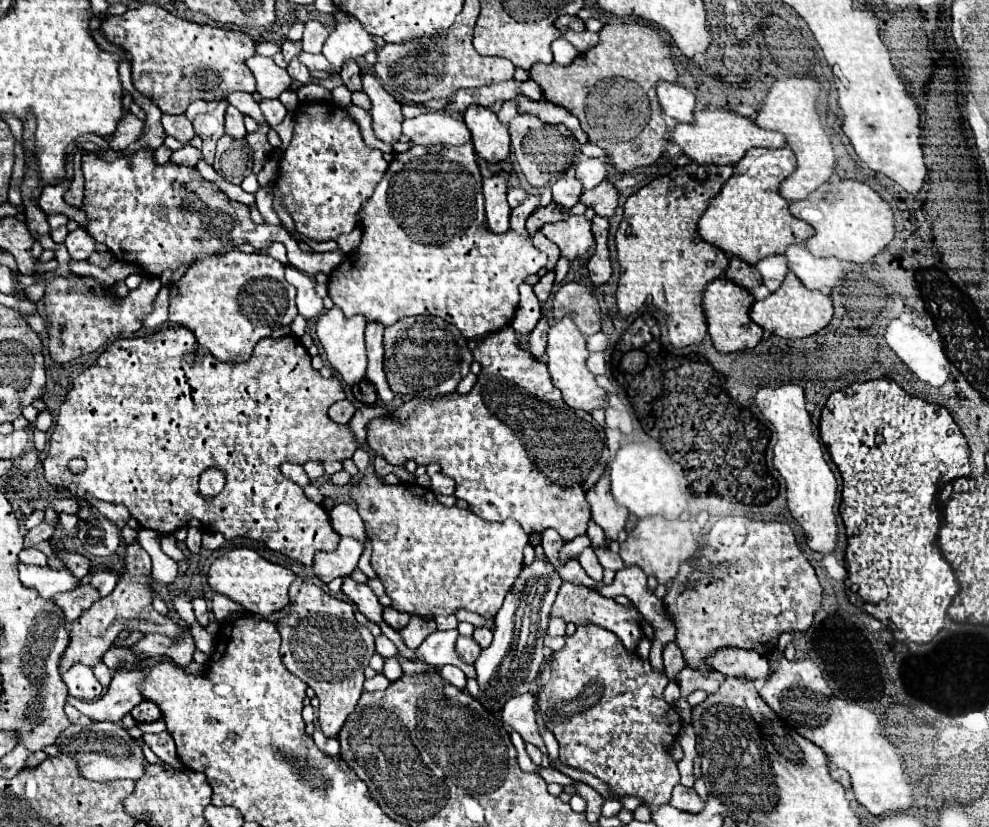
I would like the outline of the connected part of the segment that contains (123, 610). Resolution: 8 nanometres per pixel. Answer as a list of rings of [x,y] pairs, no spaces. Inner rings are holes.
[[[139,543],[129,545],[127,547],[127,557],[125,557],[125,573],[117,581],[115,591],[109,597],[95,601],[71,625],[71,643],[69,643],[67,651],[61,657],[61,665],[59,665],[61,671],[69,669],[75,663],[95,667],[123,629],[141,631],[141,633],[161,633],[161,635],[169,635],[173,641],[179,639],[185,633],[183,625],[175,623],[171,617],[161,615],[153,609],[153,605],[151,605],[153,593],[151,593],[149,575],[151,575],[151,557],[149,557],[149,553]]]

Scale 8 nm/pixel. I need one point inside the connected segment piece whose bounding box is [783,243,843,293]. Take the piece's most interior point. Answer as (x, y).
(821, 274)

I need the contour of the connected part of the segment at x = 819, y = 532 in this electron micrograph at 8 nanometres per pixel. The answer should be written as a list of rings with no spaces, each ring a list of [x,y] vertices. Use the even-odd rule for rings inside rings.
[[[793,383],[779,385],[775,389],[765,389],[763,393],[755,395],[755,403],[761,413],[775,425],[777,429],[777,445],[773,449],[773,465],[783,475],[787,483],[787,503],[791,515],[803,527],[807,537],[807,545],[821,553],[831,553],[837,541],[837,523],[833,513],[837,481],[831,473],[827,461],[823,459],[821,445],[813,437],[811,431],[811,417],[805,409],[803,389]]]

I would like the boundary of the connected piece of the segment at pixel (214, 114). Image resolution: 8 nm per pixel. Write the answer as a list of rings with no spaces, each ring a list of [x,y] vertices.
[[[225,99],[219,101],[219,105],[209,111],[209,113],[203,113],[203,115],[197,115],[193,119],[193,127],[195,127],[195,133],[203,139],[203,157],[207,163],[213,163],[213,157],[215,157],[215,143],[219,141],[219,137],[225,133],[223,129],[223,117],[225,117],[225,111],[227,111],[229,103]]]

